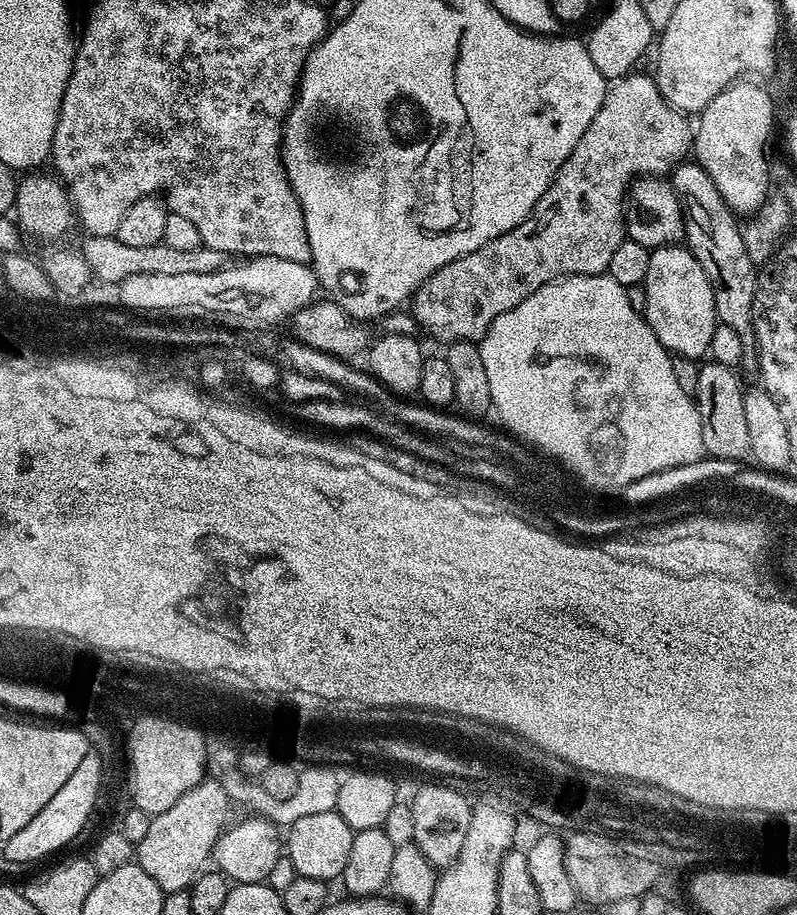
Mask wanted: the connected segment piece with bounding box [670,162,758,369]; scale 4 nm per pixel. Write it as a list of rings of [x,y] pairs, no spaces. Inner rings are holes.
[[[681,162],[672,169],[670,173],[672,190],[680,199],[680,208],[684,212],[684,240],[689,252],[694,254],[696,261],[706,270],[706,278],[710,278],[710,286],[714,290],[714,306],[716,307],[716,318],[719,323],[730,326],[744,347],[743,367],[755,369],[758,364],[758,353],[756,351],[756,335],[752,329],[752,307],[754,306],[754,294],[756,293],[757,265],[750,258],[746,250],[744,233],[741,221],[731,208],[726,206],[722,194],[718,194],[718,186],[702,170],[702,166],[695,162]]]

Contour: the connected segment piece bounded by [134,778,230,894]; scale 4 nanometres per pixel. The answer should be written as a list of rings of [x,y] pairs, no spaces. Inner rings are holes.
[[[205,778],[198,786],[194,786],[170,810],[152,817],[150,830],[146,830],[146,838],[135,845],[134,860],[154,882],[158,882],[160,891],[183,892],[192,887],[196,877],[205,871],[204,864],[213,859],[216,840],[224,831],[228,820],[230,801],[220,780]]]

